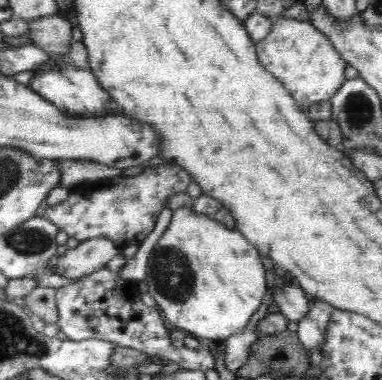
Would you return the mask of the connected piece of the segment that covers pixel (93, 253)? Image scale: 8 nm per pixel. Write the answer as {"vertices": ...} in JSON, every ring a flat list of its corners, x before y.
{"vertices":[[106,238,80,242,59,257,55,274,68,279,78,279,105,267,121,253,121,249]]}

